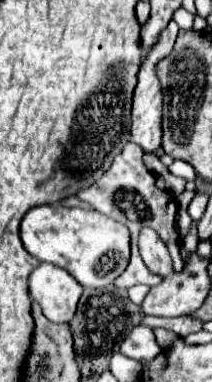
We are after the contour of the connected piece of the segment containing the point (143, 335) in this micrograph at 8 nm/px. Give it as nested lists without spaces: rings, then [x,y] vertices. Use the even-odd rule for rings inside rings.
[[[138,325],[138,327],[132,329],[132,333],[128,333],[120,351],[122,351],[122,355],[126,355],[134,361],[152,361],[154,357],[160,355],[162,349],[156,343],[156,337],[154,337],[152,329]]]

